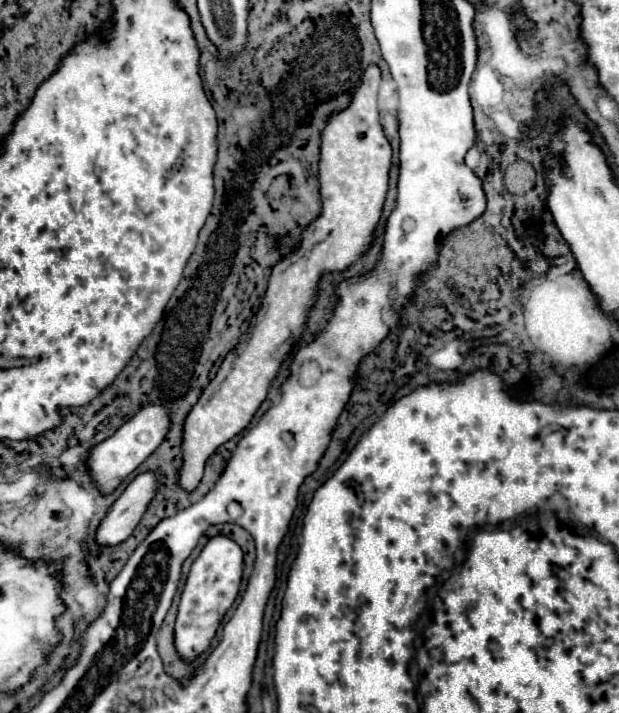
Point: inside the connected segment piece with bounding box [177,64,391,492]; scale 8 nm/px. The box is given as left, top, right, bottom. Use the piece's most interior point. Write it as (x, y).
(355, 159)

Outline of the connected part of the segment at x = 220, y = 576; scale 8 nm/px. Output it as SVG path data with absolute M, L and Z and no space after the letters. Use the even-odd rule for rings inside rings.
M213 536L195 558L183 594L179 602L179 612L175 620L175 650L179 660L185 664L193 664L201 654L205 654L215 638L215 632L225 616L225 612L233 606L243 572L243 550L237 542L227 536Z

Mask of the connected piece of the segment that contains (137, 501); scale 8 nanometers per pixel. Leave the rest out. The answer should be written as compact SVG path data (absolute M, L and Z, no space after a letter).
M153 472L139 474L115 500L107 516L101 520L95 534L95 544L99 544L99 548L109 548L127 540L135 526L139 524L141 516L145 514L147 504L151 502L153 496L155 496L155 474Z

